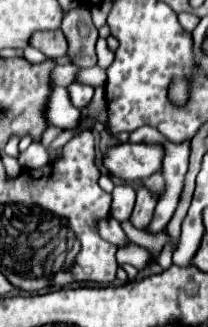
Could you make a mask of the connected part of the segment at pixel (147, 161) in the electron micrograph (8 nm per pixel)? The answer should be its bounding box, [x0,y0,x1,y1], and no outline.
[104,143,164,181]

